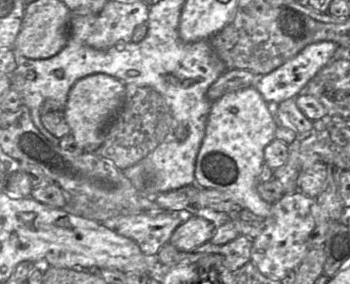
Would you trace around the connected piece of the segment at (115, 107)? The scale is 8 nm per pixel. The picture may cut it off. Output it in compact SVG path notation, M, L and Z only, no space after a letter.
M103 73L88 75L71 87L63 114L77 144L85 152L95 152L103 140L106 125L121 108L125 98L125 84Z

